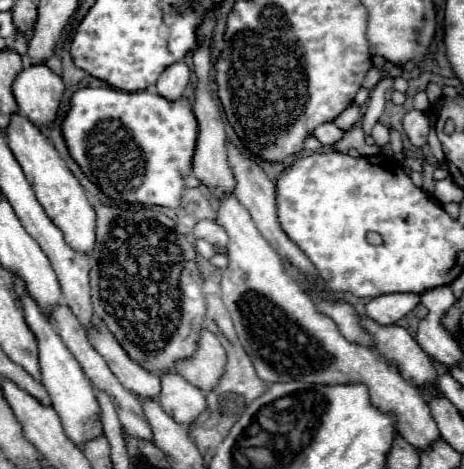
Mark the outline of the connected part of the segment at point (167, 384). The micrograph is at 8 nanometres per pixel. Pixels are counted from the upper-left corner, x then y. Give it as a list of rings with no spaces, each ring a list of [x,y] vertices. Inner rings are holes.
[[[164,372],[160,374],[160,382],[162,390],[156,400],[178,424],[190,424],[206,408],[204,392],[186,382],[180,374]]]

